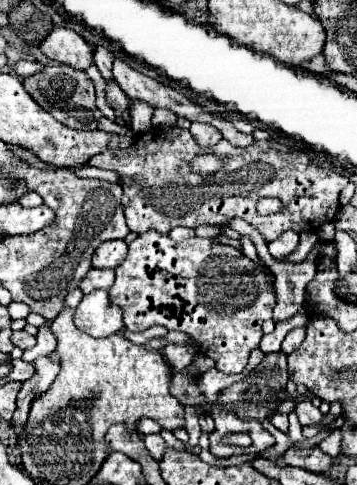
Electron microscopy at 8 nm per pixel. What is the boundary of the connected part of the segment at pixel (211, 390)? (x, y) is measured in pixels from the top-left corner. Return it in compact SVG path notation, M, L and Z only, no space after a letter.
M210 369L210 371L206 371L204 375L198 377L198 385L200 385L202 393L206 395L206 399L210 403L214 403L216 397L218 397L218 391L222 387L228 387L228 385L240 381L240 379L242 379L242 373L240 375L226 375L226 373L220 373L218 369Z

